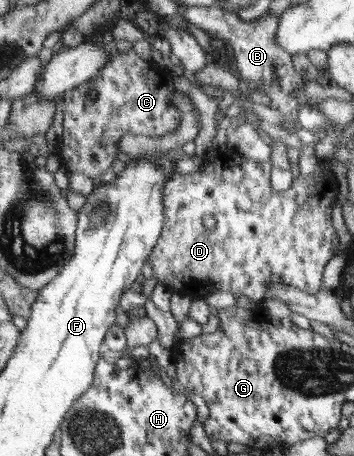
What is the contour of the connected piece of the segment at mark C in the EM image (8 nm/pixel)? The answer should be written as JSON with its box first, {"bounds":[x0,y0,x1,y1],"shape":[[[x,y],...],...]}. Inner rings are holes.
{"bounds":[58,50,182,181],"shape":[[[134,50],[110,55],[97,76],[69,91],[62,99],[64,130],[58,148],[64,166],[98,181],[108,168],[112,168],[120,152],[118,142],[124,134],[164,136],[174,133],[182,122],[182,114],[172,104],[176,90],[170,71],[152,60],[142,60]],[[89,90],[98,92],[95,102],[88,100],[86,92]]]}

